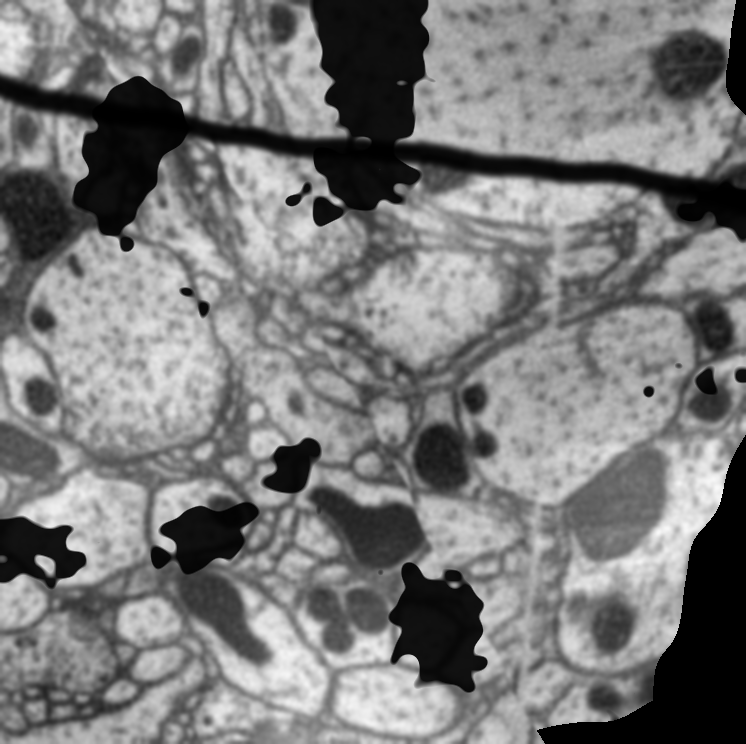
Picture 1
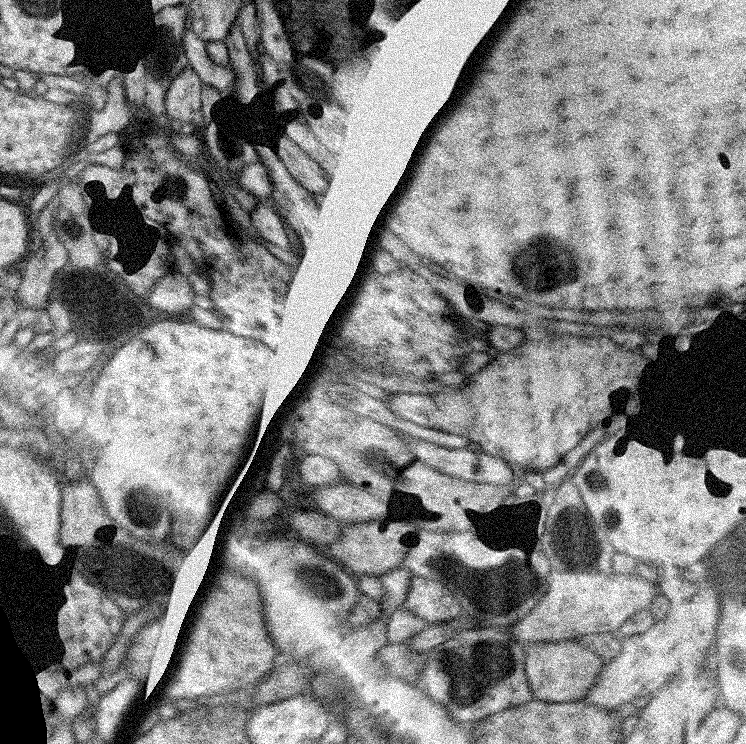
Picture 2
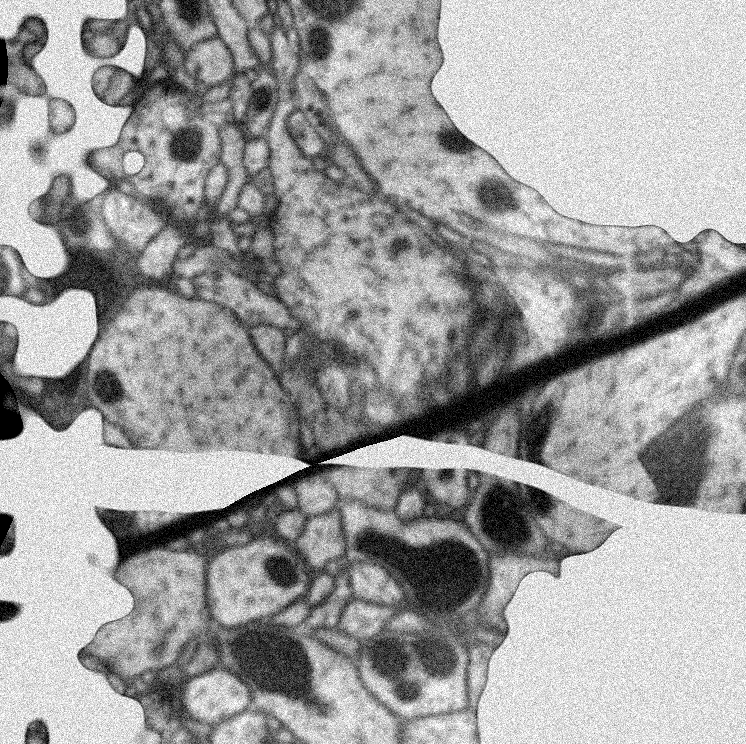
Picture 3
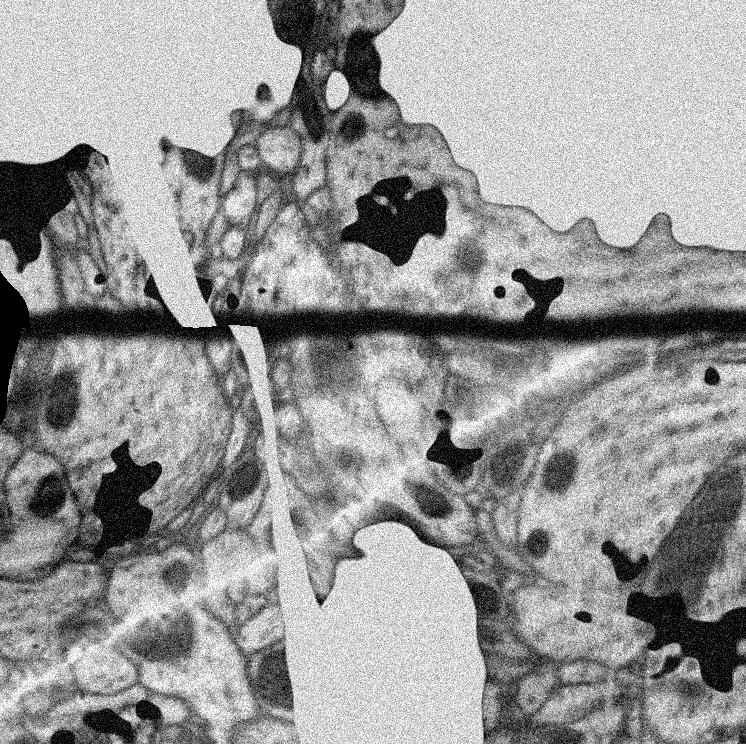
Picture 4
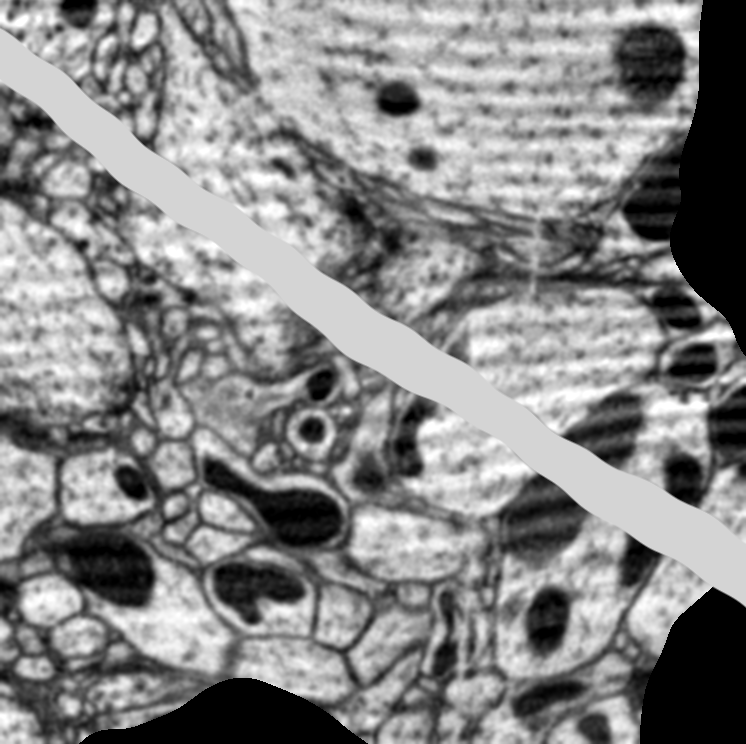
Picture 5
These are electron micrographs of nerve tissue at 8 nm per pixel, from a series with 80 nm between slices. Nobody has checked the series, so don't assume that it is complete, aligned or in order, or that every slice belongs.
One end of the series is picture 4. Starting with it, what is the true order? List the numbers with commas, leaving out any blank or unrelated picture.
4, 5, 3, 1, 2

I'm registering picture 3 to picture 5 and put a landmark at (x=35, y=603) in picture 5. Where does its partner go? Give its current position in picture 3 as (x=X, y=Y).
(x=199, y=704)

